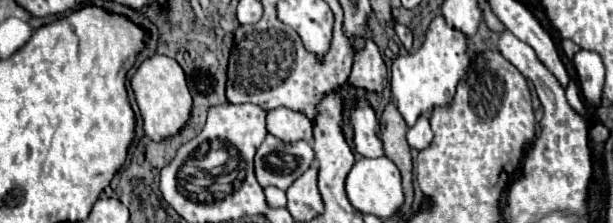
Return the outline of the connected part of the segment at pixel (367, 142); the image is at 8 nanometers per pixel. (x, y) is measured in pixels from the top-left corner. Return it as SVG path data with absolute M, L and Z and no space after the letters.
M362 99L354 101L352 125L354 125L354 147L356 147L356 151L362 157L370 157L370 159L382 157L384 147L382 147L382 141L376 135L374 111Z

